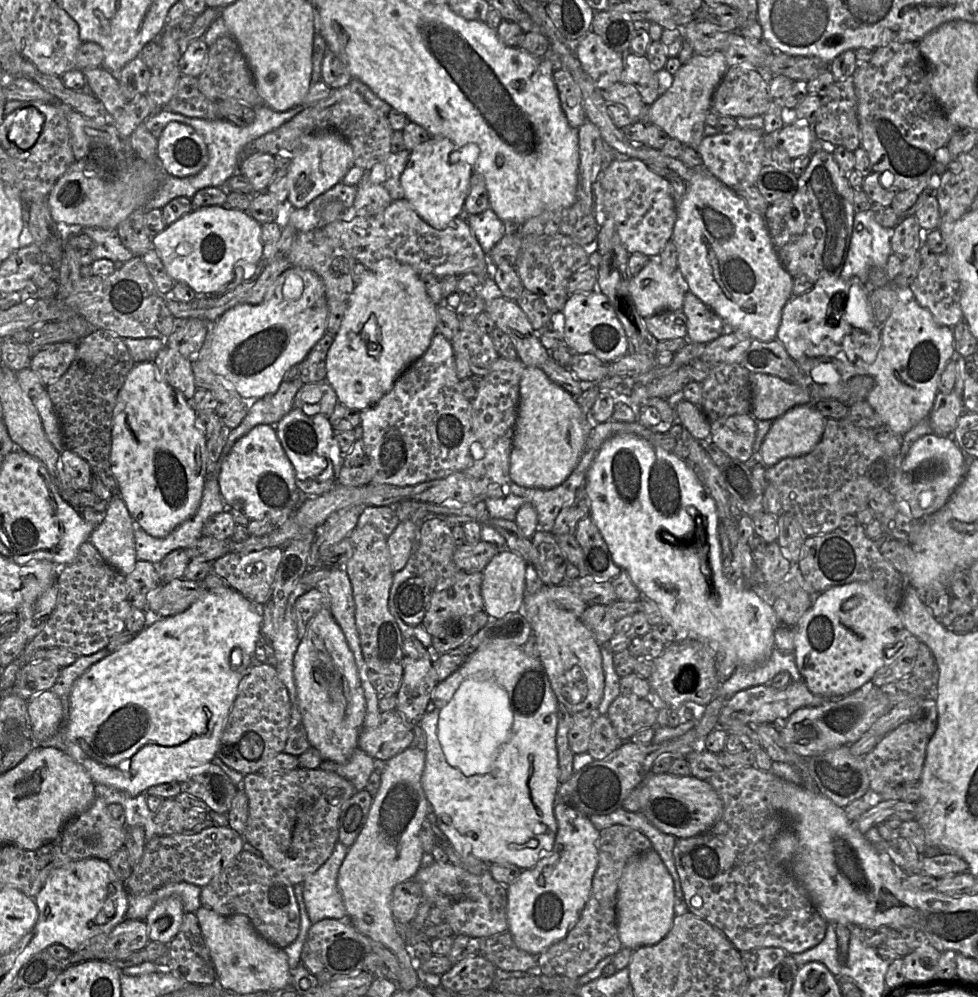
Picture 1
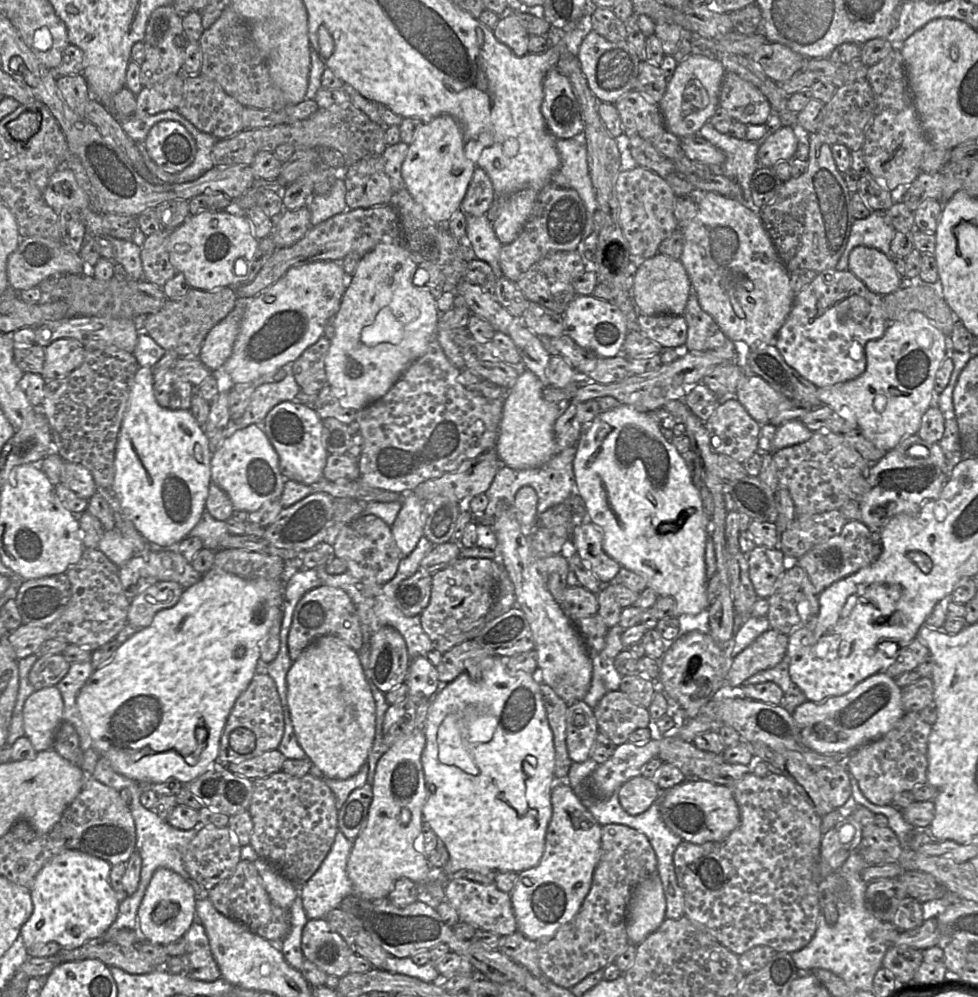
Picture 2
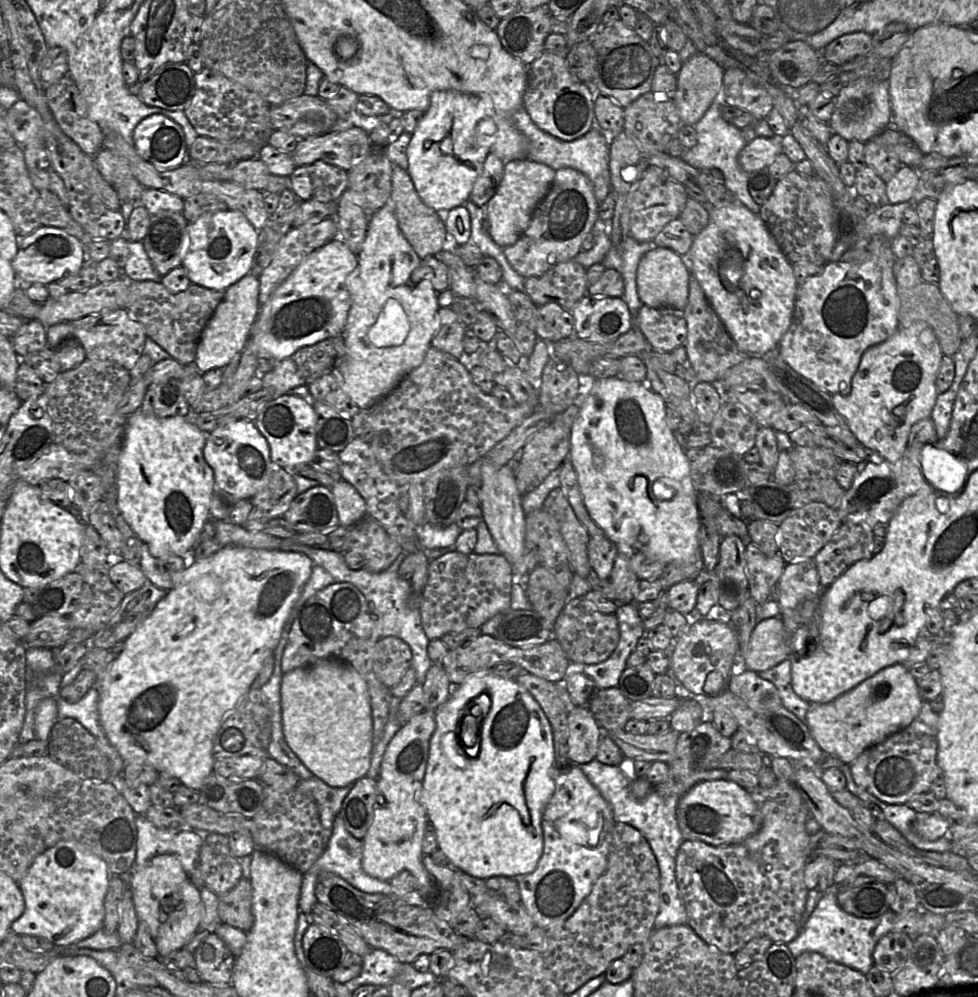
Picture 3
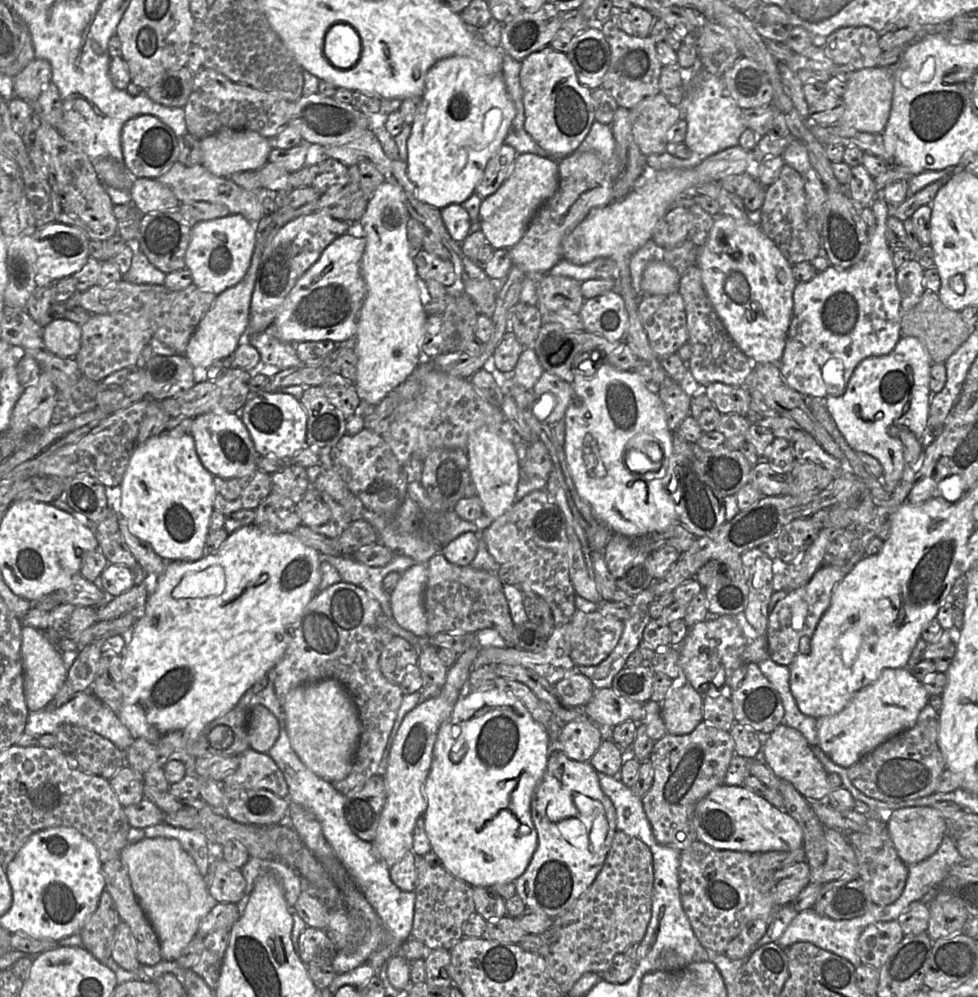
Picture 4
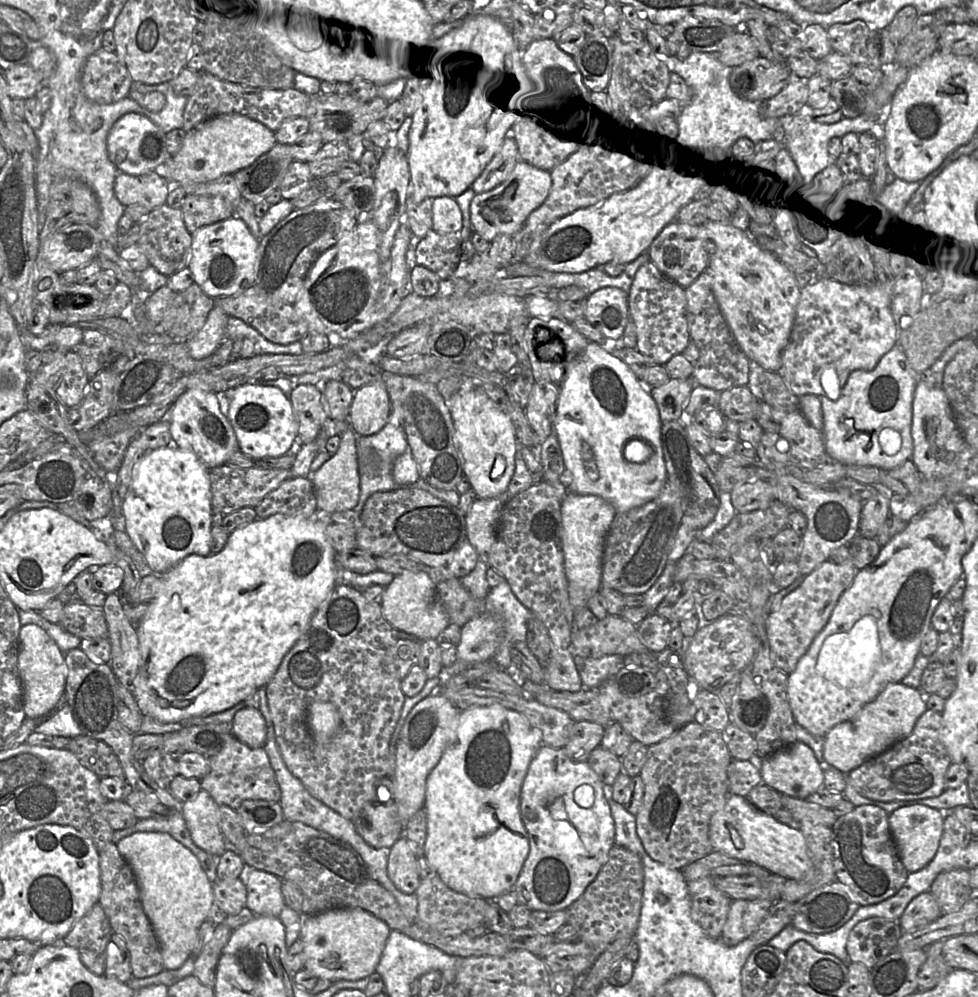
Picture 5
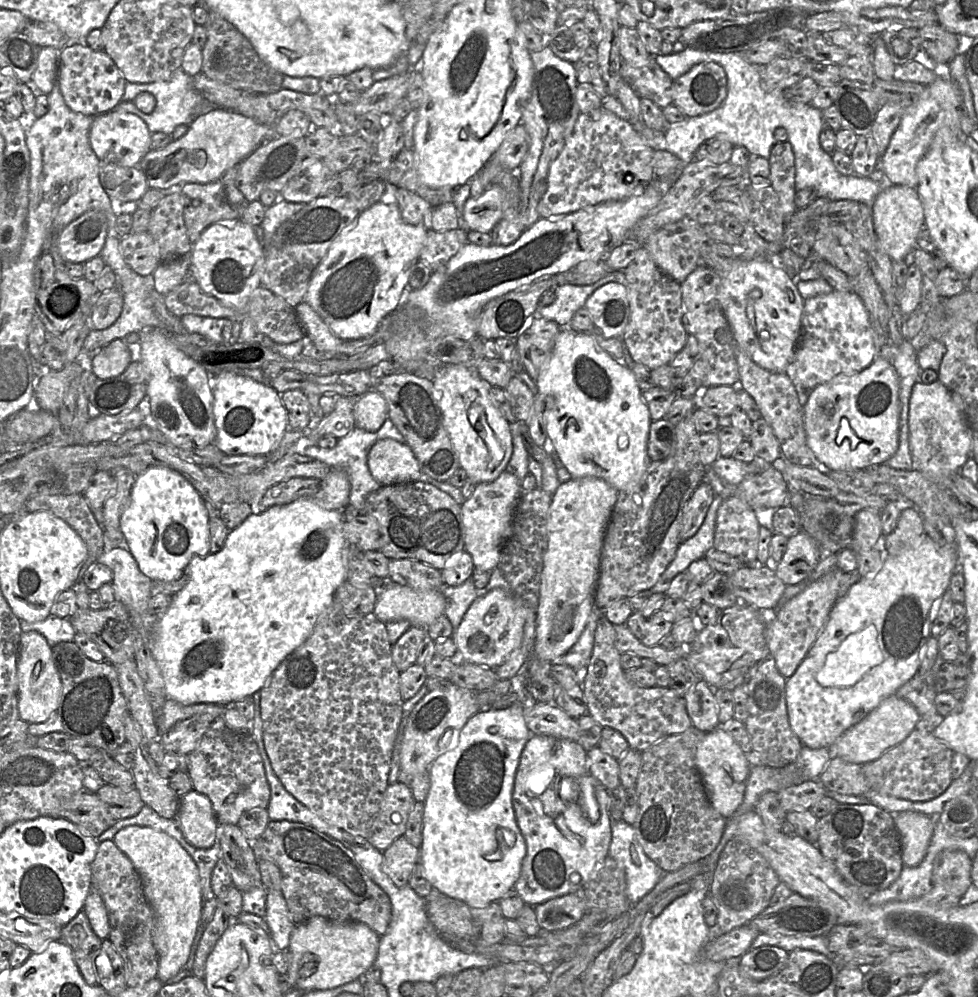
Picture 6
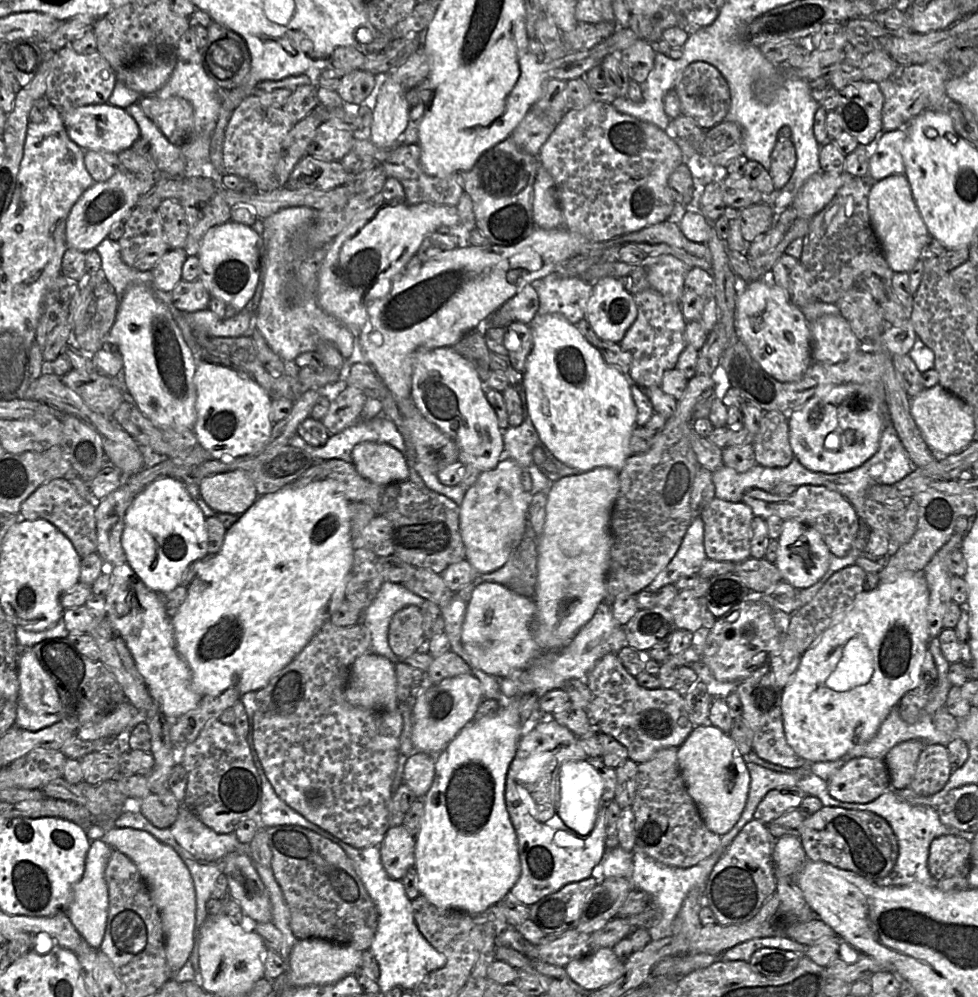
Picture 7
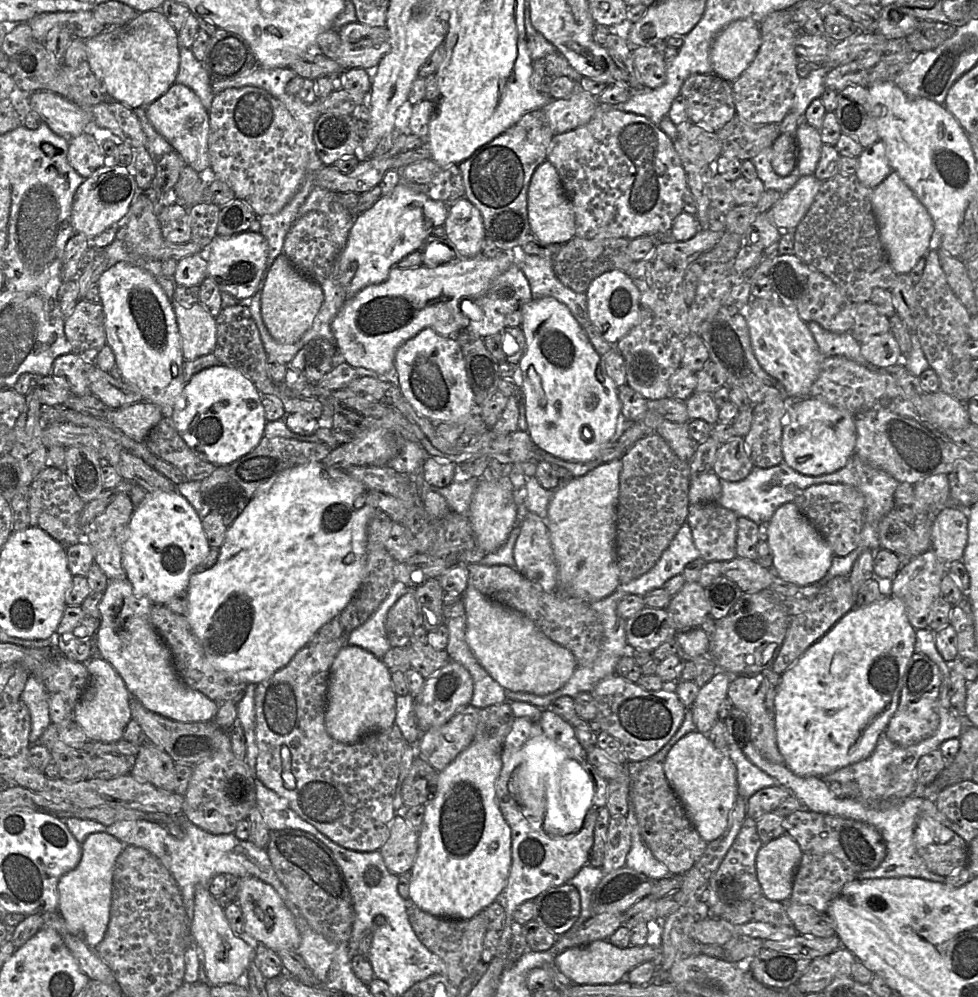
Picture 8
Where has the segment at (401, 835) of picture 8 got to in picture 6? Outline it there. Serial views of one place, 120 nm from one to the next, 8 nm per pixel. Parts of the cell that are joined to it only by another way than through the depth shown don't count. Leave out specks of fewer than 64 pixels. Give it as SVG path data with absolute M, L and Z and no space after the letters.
M401 836L383 852L382 869L396 886L407 886L419 859L420 848Z

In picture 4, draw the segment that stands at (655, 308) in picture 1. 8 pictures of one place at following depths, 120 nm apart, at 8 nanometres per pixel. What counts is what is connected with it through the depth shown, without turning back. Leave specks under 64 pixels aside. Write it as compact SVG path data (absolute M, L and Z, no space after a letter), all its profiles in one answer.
M656 258L645 268L641 290L650 295L668 295L678 292L681 275L671 266Z

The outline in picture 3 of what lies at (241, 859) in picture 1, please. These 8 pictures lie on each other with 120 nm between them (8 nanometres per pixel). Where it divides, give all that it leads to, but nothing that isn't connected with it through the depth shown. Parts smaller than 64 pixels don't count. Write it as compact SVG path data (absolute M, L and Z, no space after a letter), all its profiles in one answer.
M241 877L233 889L219 896L219 921L248 932L254 923L252 894L250 879Z

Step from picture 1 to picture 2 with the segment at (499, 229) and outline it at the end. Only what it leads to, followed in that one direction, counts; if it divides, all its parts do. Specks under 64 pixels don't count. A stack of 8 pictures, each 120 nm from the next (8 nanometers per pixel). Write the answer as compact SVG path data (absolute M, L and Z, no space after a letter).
M466 214L466 238L465 240L474 251L475 258L487 262L493 269L497 279L503 277L500 267L500 252L502 244L497 238L486 214L474 216Z

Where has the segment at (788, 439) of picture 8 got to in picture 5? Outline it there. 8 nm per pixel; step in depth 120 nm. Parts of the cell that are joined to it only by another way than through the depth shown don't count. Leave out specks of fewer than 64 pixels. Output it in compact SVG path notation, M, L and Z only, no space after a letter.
M899 344L871 370L852 371L838 399L818 396L823 412L822 437L830 461L891 470L910 460L912 400L918 380Z

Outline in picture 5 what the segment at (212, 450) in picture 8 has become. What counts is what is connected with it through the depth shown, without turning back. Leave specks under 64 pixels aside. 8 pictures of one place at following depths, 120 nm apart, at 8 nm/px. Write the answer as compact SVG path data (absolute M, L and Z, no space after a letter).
M242 384L225 392L229 404L226 417L237 438L238 450L252 458L285 455L298 435L298 422L288 395L276 387Z

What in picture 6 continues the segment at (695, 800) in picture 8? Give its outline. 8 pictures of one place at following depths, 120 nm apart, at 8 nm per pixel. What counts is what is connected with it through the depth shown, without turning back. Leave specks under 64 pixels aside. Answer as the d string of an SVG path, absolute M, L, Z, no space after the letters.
M717 727L705 733L697 747L695 762L711 805L725 819L733 817L743 802L750 773L750 765L739 745L731 735Z

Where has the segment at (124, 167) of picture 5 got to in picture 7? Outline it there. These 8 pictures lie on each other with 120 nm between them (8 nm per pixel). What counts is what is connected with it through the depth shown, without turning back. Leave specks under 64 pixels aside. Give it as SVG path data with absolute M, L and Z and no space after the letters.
M109 103L59 109L69 138L84 150L117 155L123 150L130 149L141 138L139 126L133 117L125 109Z

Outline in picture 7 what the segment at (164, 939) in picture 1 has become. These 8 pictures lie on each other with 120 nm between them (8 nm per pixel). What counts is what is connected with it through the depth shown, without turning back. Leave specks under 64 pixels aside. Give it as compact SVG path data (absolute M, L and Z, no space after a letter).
M130 827L114 828L106 831L102 840L114 850L128 856L145 880L160 913L166 960L174 976L189 960L195 942L196 896L189 869L173 847L143 830Z

